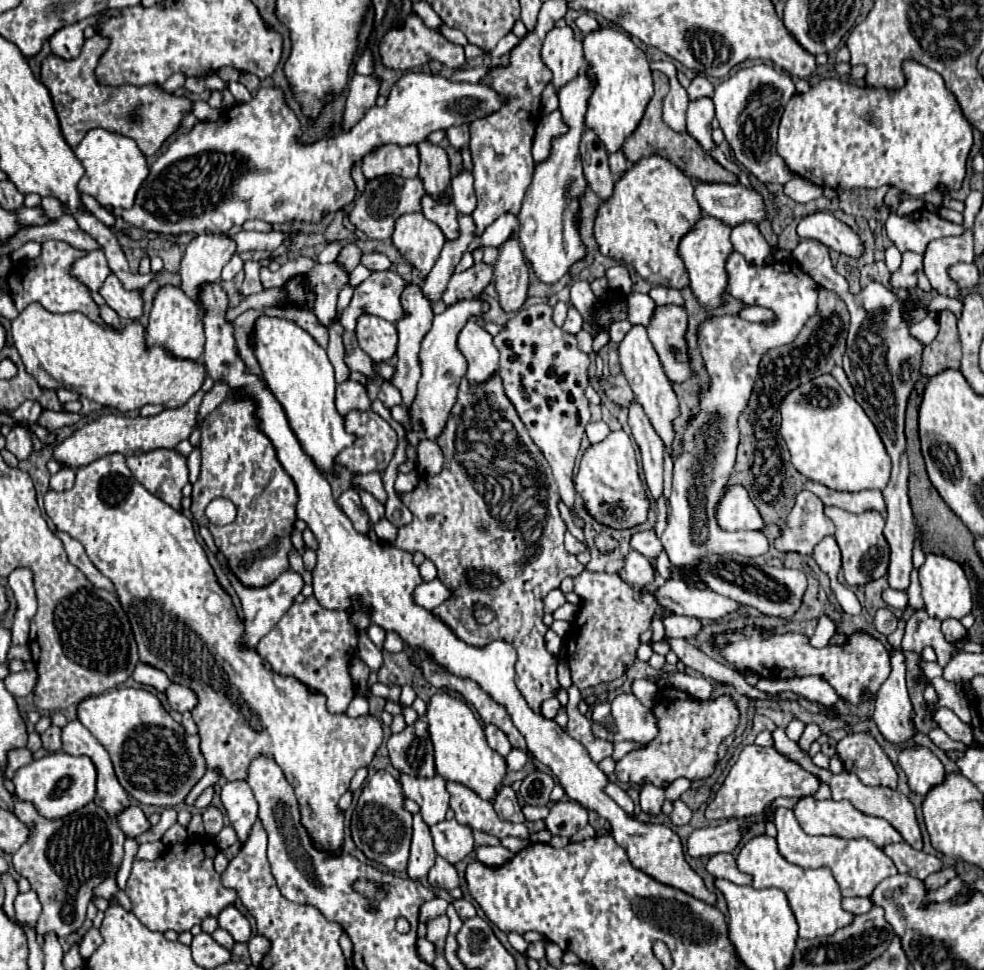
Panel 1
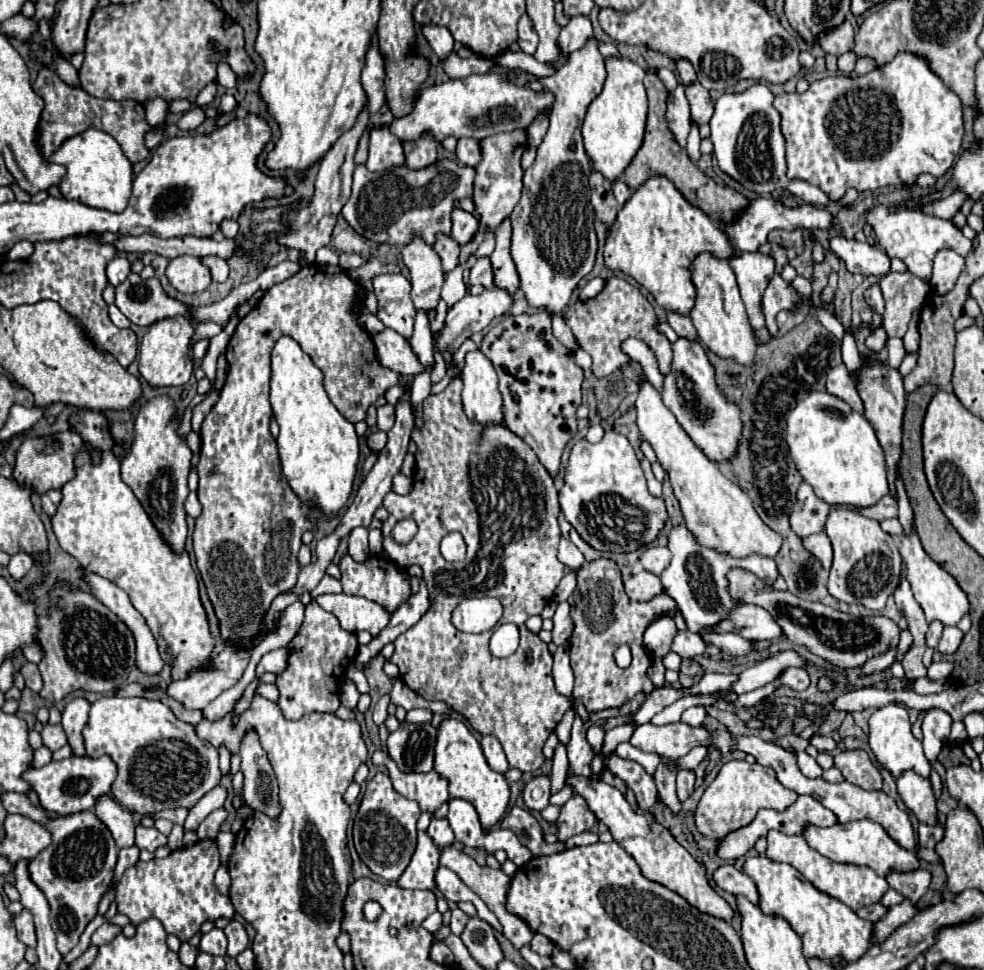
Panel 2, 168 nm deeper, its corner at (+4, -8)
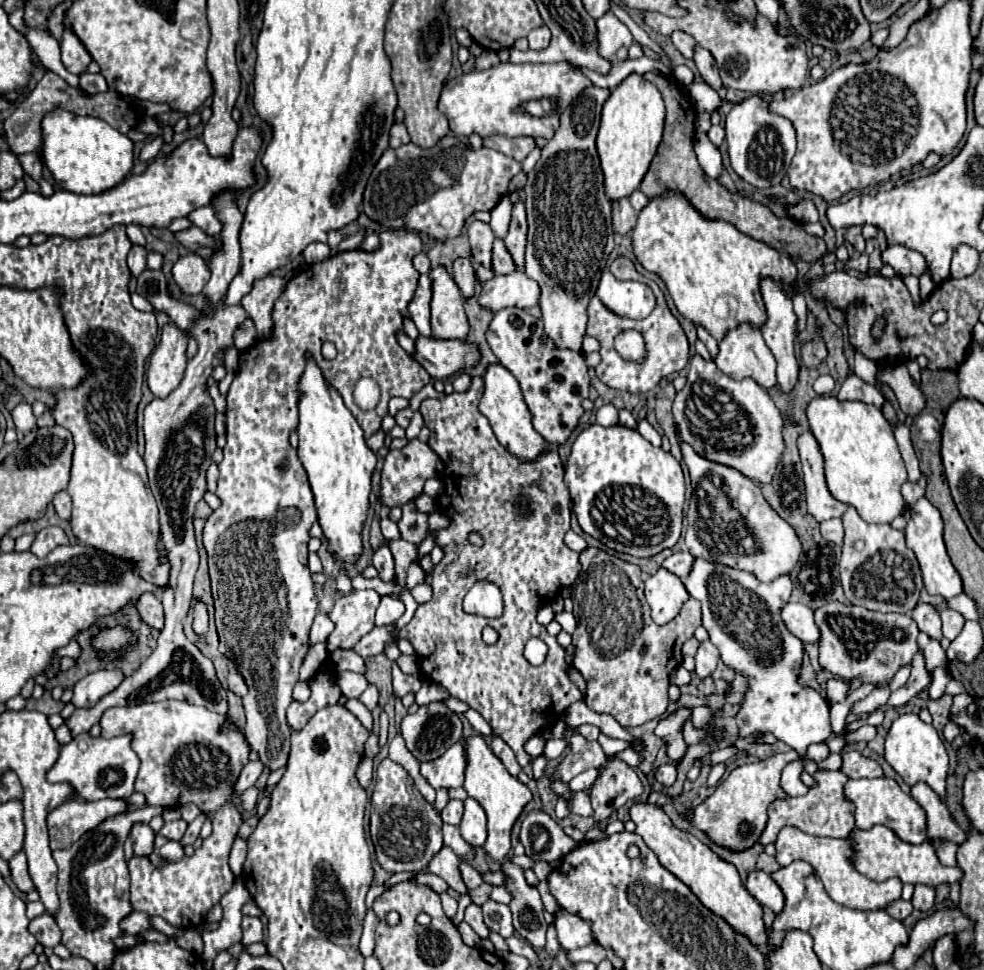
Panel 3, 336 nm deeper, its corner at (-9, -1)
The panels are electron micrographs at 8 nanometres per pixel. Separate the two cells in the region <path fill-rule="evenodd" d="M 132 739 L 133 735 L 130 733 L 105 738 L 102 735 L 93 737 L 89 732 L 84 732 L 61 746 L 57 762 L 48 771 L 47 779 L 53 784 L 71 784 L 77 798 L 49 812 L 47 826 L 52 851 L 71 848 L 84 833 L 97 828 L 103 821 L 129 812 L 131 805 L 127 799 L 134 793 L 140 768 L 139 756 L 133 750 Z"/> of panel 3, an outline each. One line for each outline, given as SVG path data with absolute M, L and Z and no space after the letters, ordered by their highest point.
M89 732L76 735L71 742L61 746L60 754L53 768L48 771L49 782L69 783L75 788L77 799L97 801L106 798L127 800L134 793L134 784L140 768L140 760L132 747L130 733L105 738L93 737Z
M74 799L56 807L47 817L48 835L52 851L71 848L84 833L98 827L103 821L128 813L130 803L123 799L86 801Z

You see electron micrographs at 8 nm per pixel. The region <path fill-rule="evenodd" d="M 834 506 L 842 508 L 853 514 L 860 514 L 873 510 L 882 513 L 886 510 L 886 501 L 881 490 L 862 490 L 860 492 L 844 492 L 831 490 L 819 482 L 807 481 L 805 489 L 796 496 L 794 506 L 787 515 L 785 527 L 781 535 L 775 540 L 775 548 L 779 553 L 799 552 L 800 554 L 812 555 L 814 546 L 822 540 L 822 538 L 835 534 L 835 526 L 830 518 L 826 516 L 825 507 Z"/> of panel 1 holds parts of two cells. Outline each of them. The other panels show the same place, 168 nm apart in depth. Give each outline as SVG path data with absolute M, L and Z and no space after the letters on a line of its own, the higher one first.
M807 481L805 490L810 490L813 494L817 494L822 500L825 507L834 506L842 508L853 514L860 514L873 510L882 513L886 510L886 501L881 490L862 490L860 492L844 492L831 490L819 482Z
M802 489L787 515L785 527L775 540L779 553L799 552L812 555L822 538L835 534L835 526L826 516L825 504L817 494Z

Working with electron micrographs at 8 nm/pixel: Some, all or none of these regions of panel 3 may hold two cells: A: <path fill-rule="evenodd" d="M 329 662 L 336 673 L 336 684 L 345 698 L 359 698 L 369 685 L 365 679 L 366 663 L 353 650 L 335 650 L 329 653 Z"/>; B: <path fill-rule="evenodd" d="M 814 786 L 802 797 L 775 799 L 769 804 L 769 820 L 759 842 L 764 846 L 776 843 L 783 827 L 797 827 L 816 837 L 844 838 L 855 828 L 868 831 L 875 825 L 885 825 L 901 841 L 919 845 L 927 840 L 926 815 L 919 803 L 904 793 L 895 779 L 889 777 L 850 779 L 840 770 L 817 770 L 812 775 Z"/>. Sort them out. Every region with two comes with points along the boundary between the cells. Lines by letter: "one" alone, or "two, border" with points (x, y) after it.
A: two, border (335, 672), (347, 669), (363, 674)
B: two, border (848, 780), (843, 786), (843, 794), (854, 805), (853, 817), (856, 827)

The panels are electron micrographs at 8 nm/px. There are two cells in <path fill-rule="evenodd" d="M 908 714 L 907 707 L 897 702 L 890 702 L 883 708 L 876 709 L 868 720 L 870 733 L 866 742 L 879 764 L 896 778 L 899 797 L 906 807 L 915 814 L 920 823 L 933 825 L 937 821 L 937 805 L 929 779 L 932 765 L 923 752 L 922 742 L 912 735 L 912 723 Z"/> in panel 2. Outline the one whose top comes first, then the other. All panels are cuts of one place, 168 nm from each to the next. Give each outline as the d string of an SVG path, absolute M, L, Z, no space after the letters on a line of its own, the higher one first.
M890 702L883 708L878 708L870 716L868 724L870 727L867 741L879 764L891 772L893 777L907 770L914 770L916 774L929 778L932 765L923 752L923 745L911 732L912 723L908 718L908 710L903 703Z
M907 770L895 778L900 799L917 820L927 825L936 824L937 805L930 779L916 774L914 770Z

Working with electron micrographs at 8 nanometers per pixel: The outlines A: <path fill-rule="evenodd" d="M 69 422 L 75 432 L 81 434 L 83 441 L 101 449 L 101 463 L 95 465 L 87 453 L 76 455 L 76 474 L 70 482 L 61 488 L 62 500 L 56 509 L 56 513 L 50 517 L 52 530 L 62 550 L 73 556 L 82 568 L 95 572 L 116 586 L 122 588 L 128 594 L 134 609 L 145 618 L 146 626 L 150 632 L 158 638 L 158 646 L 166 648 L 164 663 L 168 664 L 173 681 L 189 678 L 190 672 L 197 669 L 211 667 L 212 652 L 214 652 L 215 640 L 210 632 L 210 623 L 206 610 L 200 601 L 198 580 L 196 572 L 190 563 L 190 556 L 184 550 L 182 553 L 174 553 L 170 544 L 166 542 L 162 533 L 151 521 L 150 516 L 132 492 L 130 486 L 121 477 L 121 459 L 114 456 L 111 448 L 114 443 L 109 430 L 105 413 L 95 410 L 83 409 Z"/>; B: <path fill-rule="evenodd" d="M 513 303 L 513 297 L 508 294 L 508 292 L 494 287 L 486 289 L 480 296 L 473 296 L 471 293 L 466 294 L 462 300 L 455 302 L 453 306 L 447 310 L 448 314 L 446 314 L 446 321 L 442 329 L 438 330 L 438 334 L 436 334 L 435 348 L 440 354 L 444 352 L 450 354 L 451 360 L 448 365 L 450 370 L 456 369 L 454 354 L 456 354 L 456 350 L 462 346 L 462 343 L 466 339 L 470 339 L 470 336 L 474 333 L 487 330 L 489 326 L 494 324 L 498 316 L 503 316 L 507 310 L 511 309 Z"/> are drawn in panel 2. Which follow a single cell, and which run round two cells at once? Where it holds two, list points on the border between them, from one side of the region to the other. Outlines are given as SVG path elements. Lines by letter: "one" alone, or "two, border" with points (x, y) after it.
A: one
B: one

